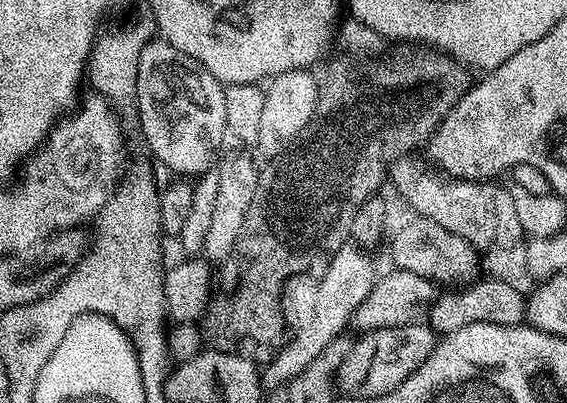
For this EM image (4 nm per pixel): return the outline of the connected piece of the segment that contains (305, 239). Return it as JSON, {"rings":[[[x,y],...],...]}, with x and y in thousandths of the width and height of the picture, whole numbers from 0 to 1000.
{"rings":[[[751,112],[732,114],[718,136],[709,136],[704,146],[674,146],[675,141],[633,141],[628,136],[598,134],[598,146],[589,146],[575,166],[575,179],[564,186],[561,208],[561,248],[557,270],[543,300],[540,318],[531,325],[519,350],[499,365],[489,385],[474,397],[476,404],[467,417],[457,422],[451,469],[444,486],[444,499],[432,531],[430,558],[425,561],[422,593],[414,603],[409,635],[413,653],[413,705],[406,712],[406,725],[393,737],[392,752],[384,737],[372,739],[367,764],[367,787],[354,794],[358,844],[367,846],[369,859],[379,871],[407,871],[411,881],[427,881],[432,891],[443,891],[446,901],[467,906],[476,901],[497,873],[497,861],[508,839],[508,804],[497,767],[497,720],[504,712],[504,700],[511,692],[524,692],[545,677],[559,687],[570,682],[575,663],[586,648],[586,638],[598,618],[612,610],[617,593],[617,561],[621,538],[628,538],[628,519],[642,509],[642,499],[661,491],[668,481],[667,462],[679,457],[684,444],[684,427],[691,407],[713,385],[735,377],[737,362],[750,357],[765,323],[780,305],[780,293],[818,241],[818,231],[832,213],[831,179],[806,146],[787,134],[785,127],[760,122]]]}

